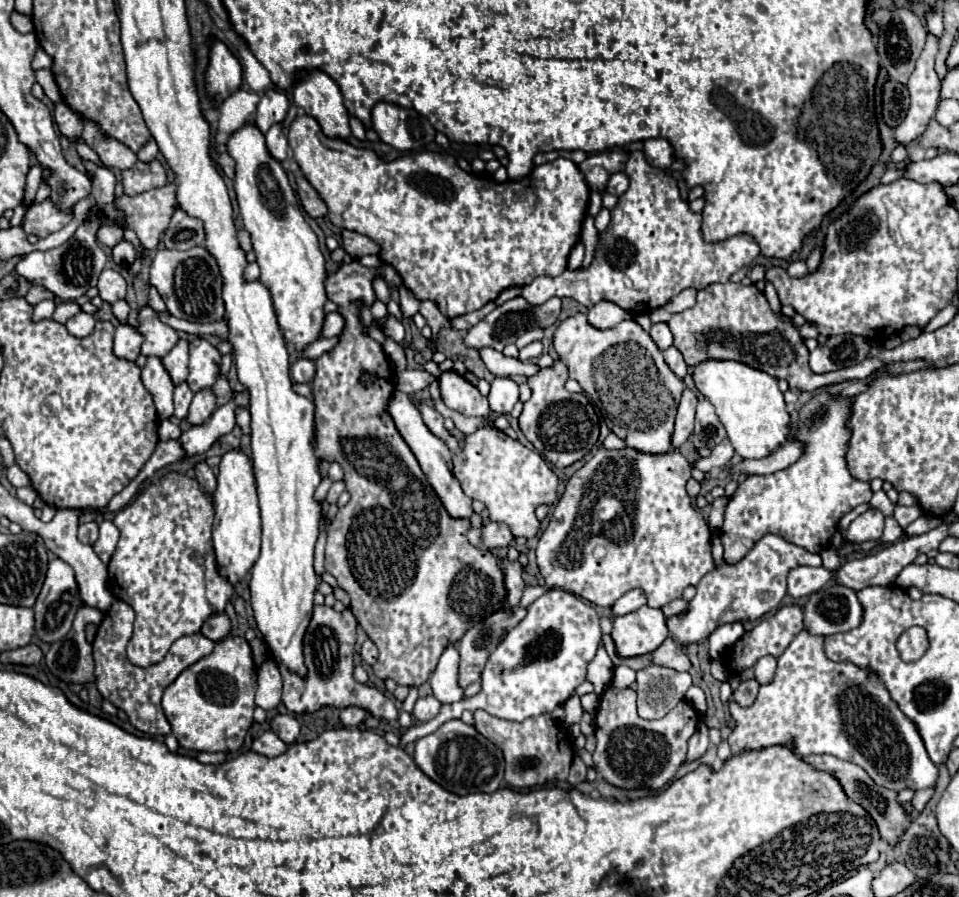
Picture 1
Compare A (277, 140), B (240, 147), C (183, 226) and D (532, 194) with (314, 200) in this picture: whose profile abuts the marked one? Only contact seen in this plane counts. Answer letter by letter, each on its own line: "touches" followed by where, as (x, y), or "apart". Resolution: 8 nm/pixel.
A: apart
B: touches (298, 200)
C: apart
D: touches (316, 191)

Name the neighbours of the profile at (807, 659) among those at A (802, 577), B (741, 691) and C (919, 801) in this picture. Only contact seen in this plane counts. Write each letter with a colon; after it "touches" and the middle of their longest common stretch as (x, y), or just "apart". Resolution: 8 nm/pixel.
A: apart
B: touches (751, 703)
C: touches (924, 788)

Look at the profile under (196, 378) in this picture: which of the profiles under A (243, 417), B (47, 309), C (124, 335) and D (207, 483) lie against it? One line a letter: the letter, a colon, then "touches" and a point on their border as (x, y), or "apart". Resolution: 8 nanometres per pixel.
A: apart
B: apart
C: apart
D: apart

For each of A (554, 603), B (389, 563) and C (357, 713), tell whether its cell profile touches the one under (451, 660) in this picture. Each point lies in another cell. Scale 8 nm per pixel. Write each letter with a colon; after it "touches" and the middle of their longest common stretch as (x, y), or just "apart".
A: touches (453, 702)
B: touches (438, 659)
C: apart

